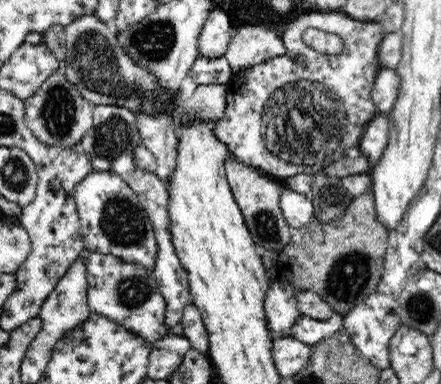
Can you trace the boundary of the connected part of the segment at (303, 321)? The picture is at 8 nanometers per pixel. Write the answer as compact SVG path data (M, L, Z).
M333 312L330 318L326 320L318 320L305 315L300 316L292 330L290 336L303 342L304 344L313 345L321 340L329 340L335 333L342 329L344 315Z

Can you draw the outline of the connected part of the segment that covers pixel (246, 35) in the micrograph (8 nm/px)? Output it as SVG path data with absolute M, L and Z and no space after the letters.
M260 24L242 25L236 31L230 44L228 44L228 50L224 57L228 59L230 63L230 74L234 76L239 70L246 67L258 64L268 58L275 56L286 55L287 51L284 48L282 32L284 32L286 25L282 26L282 30L279 33L277 28L264 26Z

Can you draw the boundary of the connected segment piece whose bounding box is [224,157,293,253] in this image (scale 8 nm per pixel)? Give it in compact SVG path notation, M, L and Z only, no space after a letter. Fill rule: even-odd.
M234 157L226 160L226 177L228 185L232 187L234 199L240 206L240 211L244 215L244 221L250 229L256 245L263 246L265 249L280 253L286 246L289 246L293 228L286 223L284 213L280 208L280 192L283 182L264 174L259 169L250 167Z

